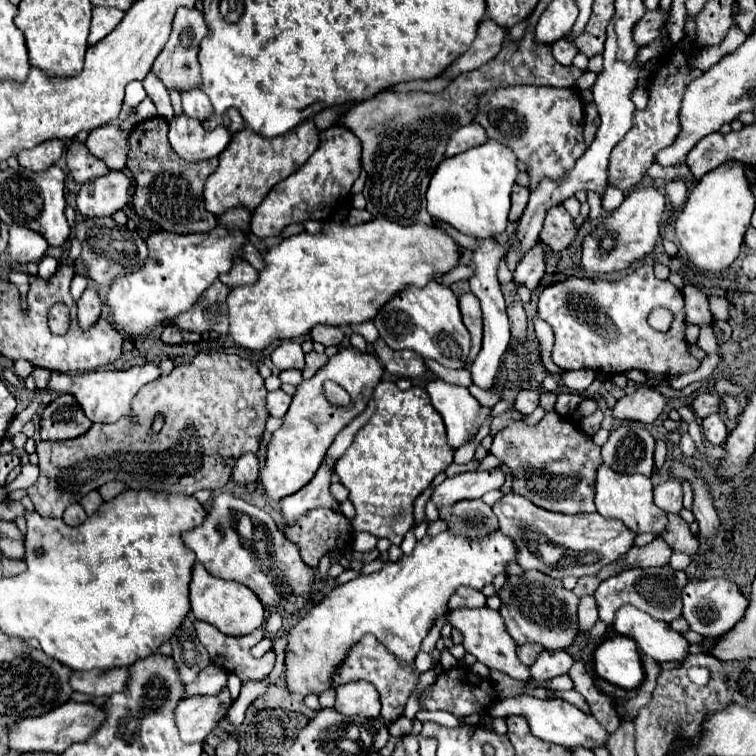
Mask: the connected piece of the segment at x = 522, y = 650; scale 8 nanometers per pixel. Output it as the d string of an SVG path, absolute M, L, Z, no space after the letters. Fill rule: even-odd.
M527 643L527 645L517 647L517 655L519 655L519 659L521 659L527 667L531 667L531 665L535 663L535 659L537 659L537 655L539 655L541 651L543 651L543 647L537 645L537 643Z

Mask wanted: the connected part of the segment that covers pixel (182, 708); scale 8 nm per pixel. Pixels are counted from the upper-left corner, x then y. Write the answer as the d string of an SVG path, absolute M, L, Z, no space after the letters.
M223 689L215 697L185 697L175 707L175 725L183 743L203 743L217 721L229 709L229 691Z

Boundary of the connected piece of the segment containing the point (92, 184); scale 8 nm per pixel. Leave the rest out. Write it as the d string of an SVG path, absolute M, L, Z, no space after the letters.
M121 171L87 181L77 195L77 211L83 217L111 217L115 211L127 207L129 185L129 177Z

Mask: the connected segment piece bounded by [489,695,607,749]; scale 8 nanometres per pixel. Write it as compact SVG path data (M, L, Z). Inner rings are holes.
M529 695L499 699L499 703L495 703L495 707L491 707L489 715L503 717L503 719L509 715L521 715L529 721L531 733L535 737L549 741L549 743L555 743L555 745L563 745L567 749L571 749L571 747L595 749L595 747L603 747L607 741L607 731L597 723L597 719L593 719L593 715L579 711L575 705L571 705L563 699L535 699Z

